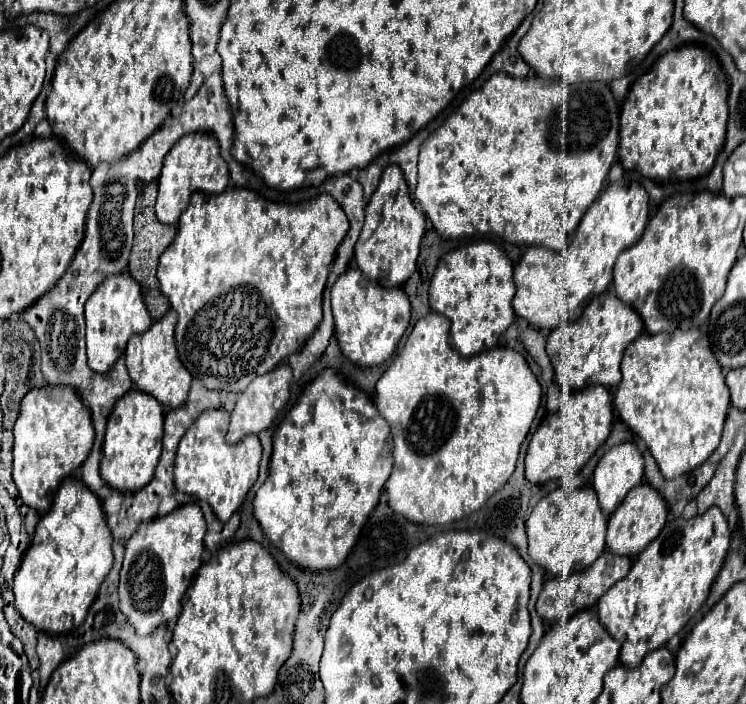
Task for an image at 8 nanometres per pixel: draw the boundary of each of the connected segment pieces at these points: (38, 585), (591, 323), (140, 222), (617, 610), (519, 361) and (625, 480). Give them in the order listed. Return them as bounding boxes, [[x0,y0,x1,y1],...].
[[14,479,114,635],[546,291,644,391],[130,181,176,321],[598,507,728,665],[376,311,542,525],[592,443,644,517]]

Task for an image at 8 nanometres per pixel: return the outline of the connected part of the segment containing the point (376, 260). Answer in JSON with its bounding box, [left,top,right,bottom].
[356,165,426,287]

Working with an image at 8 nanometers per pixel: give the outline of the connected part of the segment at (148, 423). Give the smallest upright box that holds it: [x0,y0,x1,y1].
[100,389,164,493]

